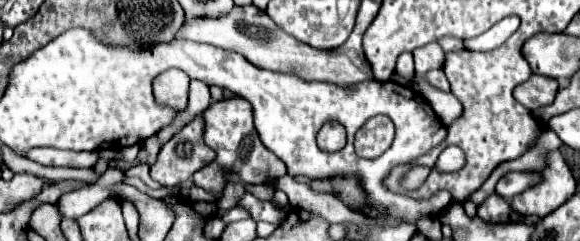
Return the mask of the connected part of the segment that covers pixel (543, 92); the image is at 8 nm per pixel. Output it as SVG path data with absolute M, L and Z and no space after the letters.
M533 74L527 82L519 84L513 92L515 100L521 102L525 108L529 110L535 110L535 108L541 108L541 106L547 106L553 102L555 94L557 94L557 80L553 78L547 78L547 76L539 76L539 74Z

